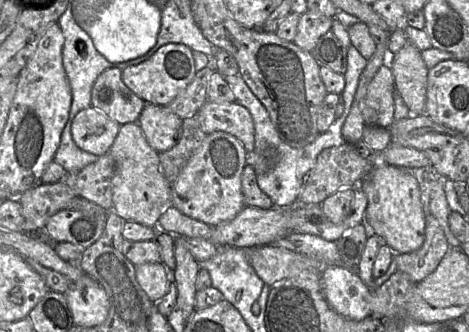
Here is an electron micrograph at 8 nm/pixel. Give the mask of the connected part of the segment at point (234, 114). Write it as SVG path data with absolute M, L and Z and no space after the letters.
M207 100L197 112L197 117L205 134L223 131L235 136L247 153L255 149L252 116L237 102L216 103Z

